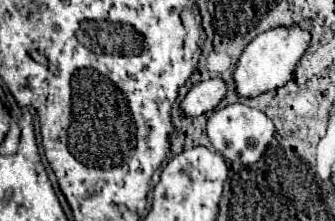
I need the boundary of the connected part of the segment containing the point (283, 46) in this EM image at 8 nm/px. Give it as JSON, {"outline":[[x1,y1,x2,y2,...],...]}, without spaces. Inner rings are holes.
{"outline":[[299,24,279,26,279,28,273,28,273,30,259,34,243,50,243,56,237,62,235,84,237,84,239,96,253,98,253,96,259,96,263,92,277,90,277,88,285,86,293,78,293,72,295,72,299,60,303,58,303,54,307,52,309,42,311,42,311,32,307,28,301,28]]}

